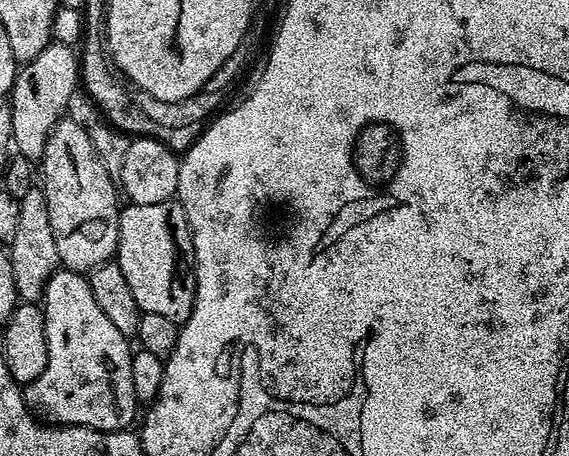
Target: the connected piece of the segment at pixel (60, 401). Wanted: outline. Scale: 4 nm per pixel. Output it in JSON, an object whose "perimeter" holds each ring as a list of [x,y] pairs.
{"perimeter":[[[57,269],[45,282],[45,289],[42,298],[42,306],[44,308],[44,320],[46,321],[46,349],[48,350],[48,360],[46,361],[46,369],[42,369],[41,375],[34,377],[34,381],[23,384],[24,400],[29,411],[41,420],[47,421],[52,425],[67,425],[70,427],[89,427],[90,429],[102,429],[103,431],[126,431],[129,430],[137,422],[138,404],[134,397],[134,381],[130,374],[130,361],[132,360],[133,348],[128,347],[130,343],[129,336],[118,333],[116,328],[106,313],[102,313],[98,301],[94,301],[94,293],[90,293],[90,285],[87,278],[81,272],[69,271],[67,269]]]}

